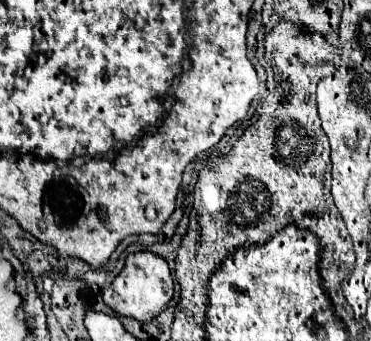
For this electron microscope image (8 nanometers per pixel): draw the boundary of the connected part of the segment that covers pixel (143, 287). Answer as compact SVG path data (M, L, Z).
M148 251L128 255L122 273L112 281L110 287L102 291L102 299L108 307L112 307L118 315L132 317L136 321L150 321L158 317L168 307L172 297L174 297L174 283L170 277L168 263L162 257Z

